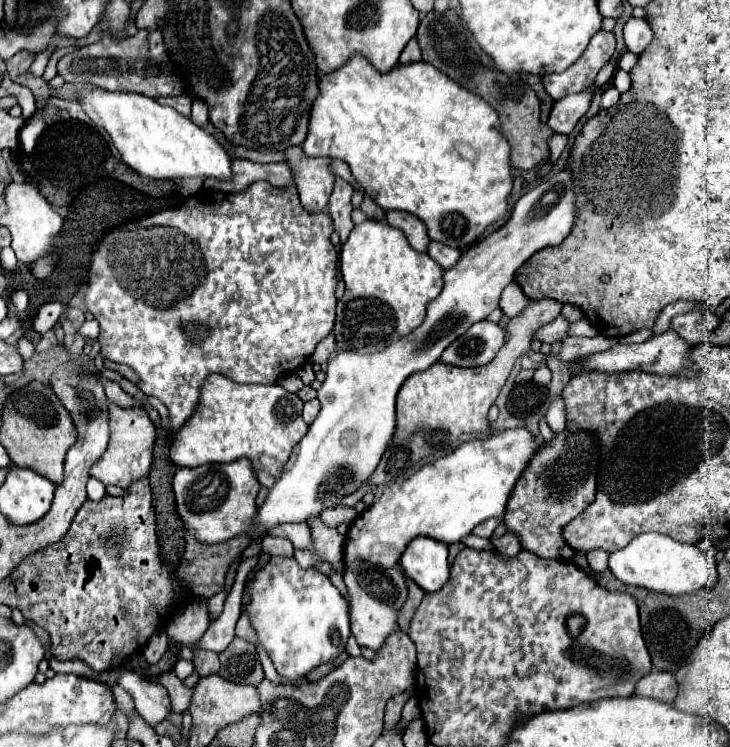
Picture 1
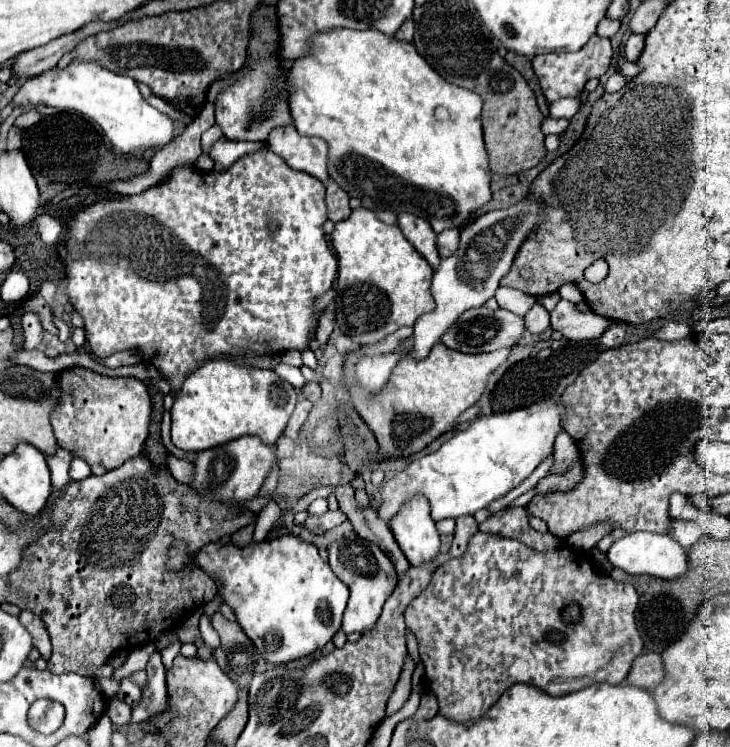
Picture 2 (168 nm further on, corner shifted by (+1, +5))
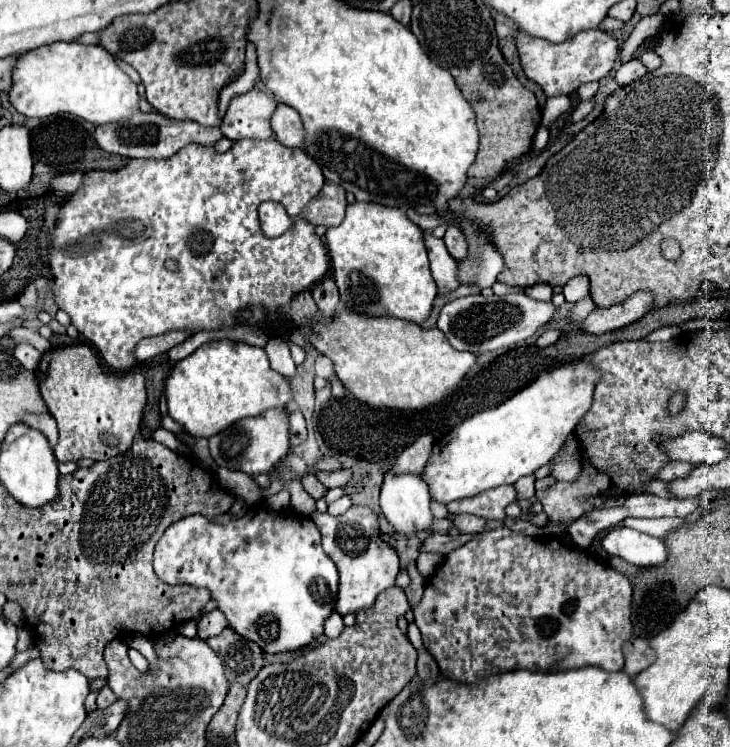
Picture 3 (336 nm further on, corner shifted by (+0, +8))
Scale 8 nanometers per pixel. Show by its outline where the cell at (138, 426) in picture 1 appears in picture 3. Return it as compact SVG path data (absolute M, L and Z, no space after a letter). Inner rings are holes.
M80 344L46 352L36 370L36 378L48 412L58 424L60 440L54 448L58 462L78 462L82 458L108 460L124 454L132 446L146 406L142 374L108 374L102 370L92 348Z

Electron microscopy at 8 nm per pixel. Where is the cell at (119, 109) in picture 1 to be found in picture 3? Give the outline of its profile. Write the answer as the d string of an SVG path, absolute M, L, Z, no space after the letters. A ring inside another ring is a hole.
M56 42L22 54L12 78L10 102L20 114L28 118L47 118L50 114L59 114L59 116L78 117L96 126L124 122L136 112L140 112L138 86L114 62L114 56L108 54L102 46L84 46L78 42Z

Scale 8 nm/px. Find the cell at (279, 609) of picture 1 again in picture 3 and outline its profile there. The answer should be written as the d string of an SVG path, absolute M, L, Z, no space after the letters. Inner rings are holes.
M260 504L250 508L244 518L232 518L230 514L218 516L216 520L188 516L172 524L154 550L154 572L160 580L166 584L208 588L218 608L226 614L228 624L240 632L240 636L256 642L266 654L294 652L322 636L324 620L336 610L338 596L338 568L324 554L316 524L310 518L282 514L284 512L268 512L268 508Z

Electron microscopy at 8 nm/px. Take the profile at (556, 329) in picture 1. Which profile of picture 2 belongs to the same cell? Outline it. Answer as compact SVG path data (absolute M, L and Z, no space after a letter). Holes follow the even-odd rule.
M559 301L557 307L551 311L551 327L561 331L563 337L571 341L589 341L603 335L603 331L609 327L611 321L607 321L601 315L595 315L593 311L579 313L573 303Z

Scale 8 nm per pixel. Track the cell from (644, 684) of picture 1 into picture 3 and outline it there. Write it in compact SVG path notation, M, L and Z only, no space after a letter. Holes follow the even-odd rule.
M632 638L626 646L624 646L624 672L628 672L628 676L638 676L642 670L646 670L654 660L654 650L650 646L648 640L644 638Z

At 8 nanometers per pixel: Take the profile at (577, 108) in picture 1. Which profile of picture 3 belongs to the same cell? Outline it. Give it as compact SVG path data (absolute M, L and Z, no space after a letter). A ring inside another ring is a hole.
M568 96L548 98L546 108L544 108L544 112L542 112L542 124L544 124L544 126L550 126L554 120L558 120L558 118L560 118L562 114L566 114L570 108L572 108L572 104L570 104L570 98L568 98Z

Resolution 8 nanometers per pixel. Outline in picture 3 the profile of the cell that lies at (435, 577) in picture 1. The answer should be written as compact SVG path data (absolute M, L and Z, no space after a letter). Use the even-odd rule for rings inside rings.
M386 472L382 492L380 492L380 506L386 516L386 520L394 526L394 530L404 536L424 536L430 534L432 526L432 512L430 512L430 494L428 494L428 484L420 482L420 476L414 474L402 474L394 476L392 472Z

